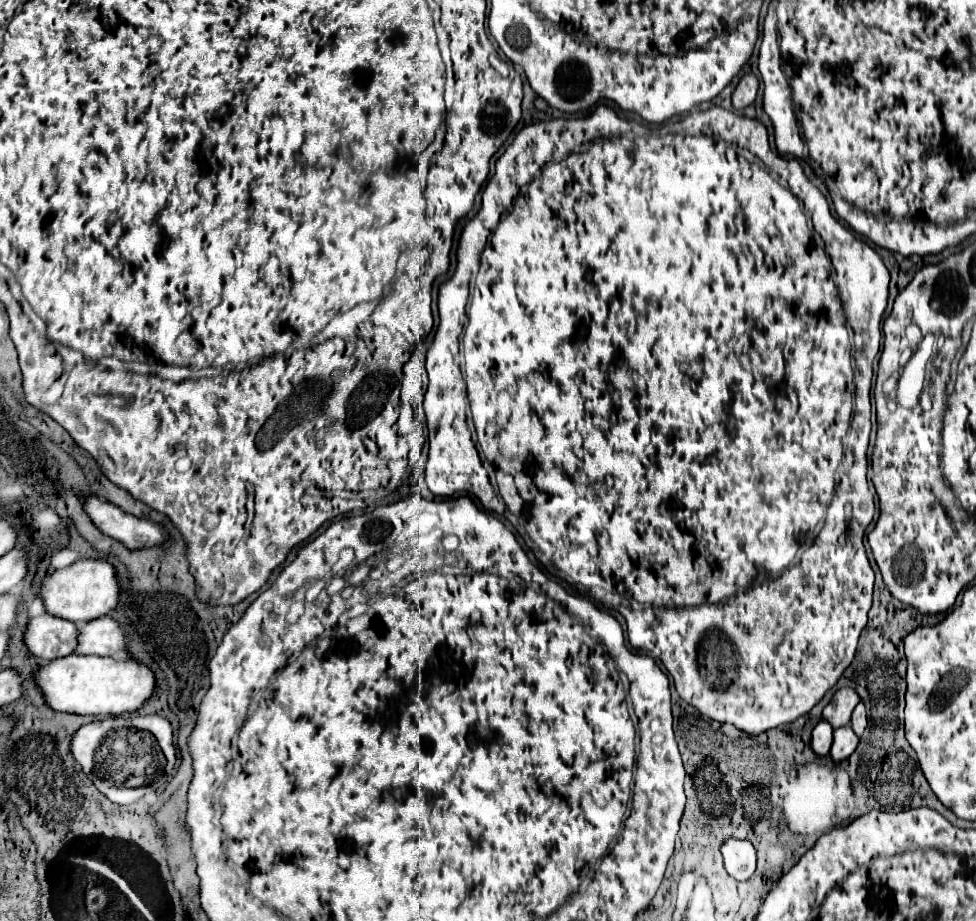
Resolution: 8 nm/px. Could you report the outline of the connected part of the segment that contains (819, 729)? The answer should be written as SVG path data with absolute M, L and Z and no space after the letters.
M821 720L811 734L811 750L817 756L827 756L831 748L831 740L833 740L833 728L825 720Z

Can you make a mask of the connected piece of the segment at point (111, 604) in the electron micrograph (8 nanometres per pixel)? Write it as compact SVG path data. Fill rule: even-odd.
M77 560L75 564L55 570L41 582L41 600L43 608L63 620L81 624L87 620L95 620L95 616L103 616L115 608L119 600L119 584L115 576L115 568L105 560Z

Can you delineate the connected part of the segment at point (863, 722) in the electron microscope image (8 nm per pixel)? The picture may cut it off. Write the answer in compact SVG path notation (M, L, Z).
M859 702L859 704L855 706L855 710L853 710L851 728L853 728L853 732L855 732L857 736L861 736L863 730L865 730L865 726L867 726L867 714L865 714L865 706L863 706L863 702Z

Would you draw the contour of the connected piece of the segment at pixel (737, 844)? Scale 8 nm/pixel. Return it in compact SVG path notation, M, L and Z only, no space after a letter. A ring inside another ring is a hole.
M729 838L721 848L725 868L735 880L749 880L755 872L755 848L749 840Z

